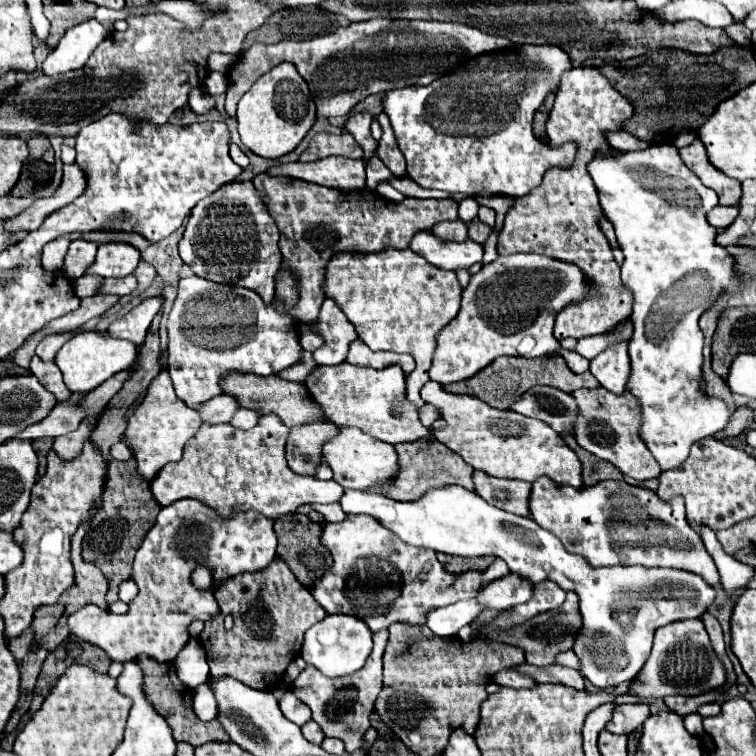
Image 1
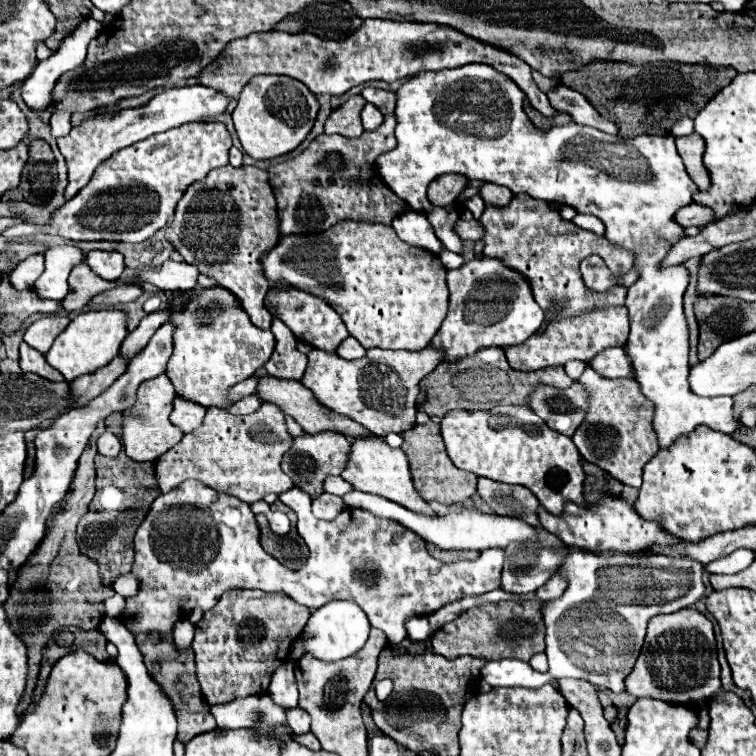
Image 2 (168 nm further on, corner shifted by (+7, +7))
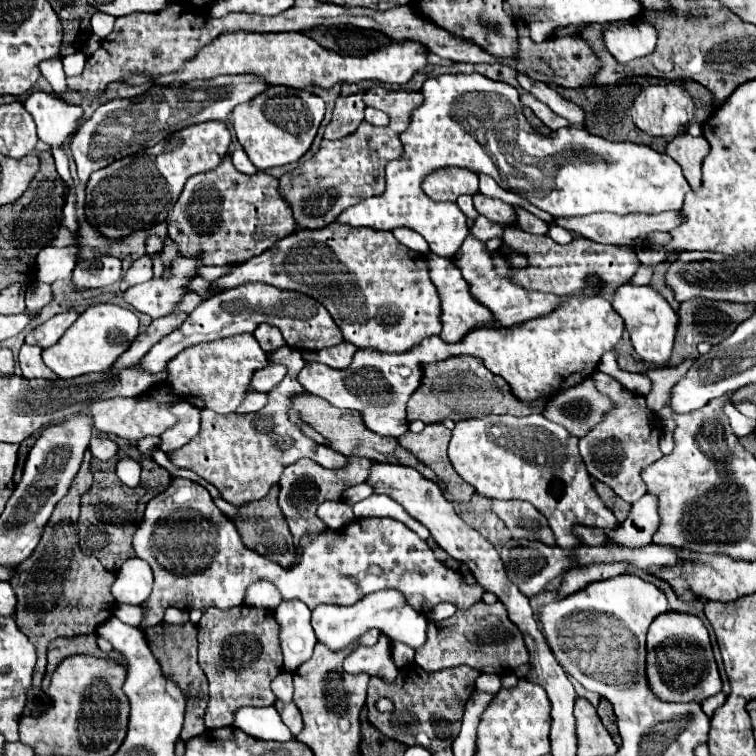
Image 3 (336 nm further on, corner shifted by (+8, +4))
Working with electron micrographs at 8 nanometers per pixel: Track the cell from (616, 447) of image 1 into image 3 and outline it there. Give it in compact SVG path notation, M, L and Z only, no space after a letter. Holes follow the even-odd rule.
M595 371L591 375L595 381L595 387L599 393L611 399L613 407L607 411L603 421L595 425L585 437L579 439L579 453L583 457L583 463L587 465L587 471L591 477L607 483L621 499L627 503L635 503L639 497L645 495L645 483L641 481L639 473L651 465L653 461L661 459L663 453L659 449L661 439L661 419L647 409L645 397L635 395L627 387L623 387L615 377Z

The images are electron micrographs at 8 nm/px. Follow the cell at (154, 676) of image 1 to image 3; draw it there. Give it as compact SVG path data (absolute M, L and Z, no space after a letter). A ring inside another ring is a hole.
M161 623L161 625L145 629L145 641L151 647L155 659L159 661L163 675L167 679L173 679L187 695L185 725L181 731L181 739L189 741L189 739L205 733L207 727L205 727L203 715L205 715L205 707L209 701L209 693L207 693L207 677L203 675L203 679L201 679L201 667L197 663L197 627L193 623L187 623L187 625Z

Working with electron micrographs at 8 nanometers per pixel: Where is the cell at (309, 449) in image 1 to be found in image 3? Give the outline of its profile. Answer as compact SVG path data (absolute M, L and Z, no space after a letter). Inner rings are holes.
M347 457L347 465L345 467L339 467L339 469L323 469L319 463L311 461L311 459L299 459L295 461L293 465L285 467L283 475L281 475L281 481L279 481L279 487L281 487L281 493L279 493L279 507L291 527L291 533L293 533L293 541L299 549L299 539L305 531L321 531L325 529L325 523L315 515L319 503L327 501L327 499L341 499L343 497L343 491L347 487L353 487L357 483L363 483L367 479L367 471L371 467L371 461L367 461L365 457Z

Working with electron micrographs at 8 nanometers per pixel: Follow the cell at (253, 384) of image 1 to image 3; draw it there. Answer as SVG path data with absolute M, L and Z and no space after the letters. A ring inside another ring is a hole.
M299 393L299 395L295 395L295 397L291 399L291 409L295 409L307 425L311 425L317 433L321 433L321 435L327 439L327 447L343 453L345 457L357 455L357 457L367 457L367 459L371 459L371 461L409 465L409 467L417 469L423 477L439 483L437 475L435 475L429 467L425 467L417 457L413 457L407 449L403 449L403 447L397 443L395 437L381 437L381 435L369 431L369 429L363 425L359 413L355 413L355 411L351 411L351 409L337 409L337 407L333 407L331 403L315 397L315 395L309 395L309 393Z

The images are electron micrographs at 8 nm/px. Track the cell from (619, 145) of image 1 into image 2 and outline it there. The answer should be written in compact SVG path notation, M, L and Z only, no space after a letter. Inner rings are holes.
M554 86L550 92L548 92L548 100L552 104L554 110L560 110L560 112L566 112L570 114L570 118L576 122L576 124L586 124L586 126L594 126L598 128L600 132L606 132L606 134L618 134L618 128L614 122L602 118L594 106L586 100L584 94L572 90L572 88L566 88L566 86Z

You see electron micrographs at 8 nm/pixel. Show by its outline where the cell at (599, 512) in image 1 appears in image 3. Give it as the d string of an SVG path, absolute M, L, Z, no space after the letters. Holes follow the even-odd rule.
M575 525L573 533L575 533L575 537L581 539L583 545L589 545L589 547L605 547L607 545L607 533L603 529Z

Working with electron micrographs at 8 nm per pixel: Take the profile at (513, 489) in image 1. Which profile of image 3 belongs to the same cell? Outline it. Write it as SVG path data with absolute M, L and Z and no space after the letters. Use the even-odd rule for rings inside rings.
M493 501L493 511L507 525L513 537L537 539L545 545L555 545L547 519L529 501Z

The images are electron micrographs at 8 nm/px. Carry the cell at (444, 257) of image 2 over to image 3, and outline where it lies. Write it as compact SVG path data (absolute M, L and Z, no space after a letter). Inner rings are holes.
M403 227L403 229L395 229L393 233L395 233L395 237L397 237L403 245L407 245L409 249L415 249L415 251L419 251L419 253L423 253L423 255L431 253L427 241L425 241L419 233L415 233L415 231L411 231L411 229L405 229L405 227Z

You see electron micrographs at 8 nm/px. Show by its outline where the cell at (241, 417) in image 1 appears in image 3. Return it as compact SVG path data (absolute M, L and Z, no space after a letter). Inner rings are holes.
M249 391L243 399L243 403L239 405L237 413L255 413L259 411L261 407L265 407L267 403L267 395L265 393L257 393L257 391Z

